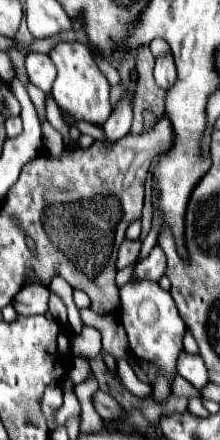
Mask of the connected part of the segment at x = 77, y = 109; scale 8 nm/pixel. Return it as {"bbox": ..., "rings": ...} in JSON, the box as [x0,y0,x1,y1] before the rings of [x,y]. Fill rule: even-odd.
{"bbox":[50,42,112,124],"rings":[[[58,42],[50,54],[52,62],[58,68],[58,76],[54,80],[52,86],[52,96],[56,100],[56,104],[66,110],[68,114],[74,116],[74,120],[86,120],[92,124],[104,124],[106,118],[110,116],[112,104],[110,104],[110,84],[106,80],[106,76],[100,72],[100,68],[96,66],[96,60],[90,52],[90,48],[86,44],[80,42]]]}

